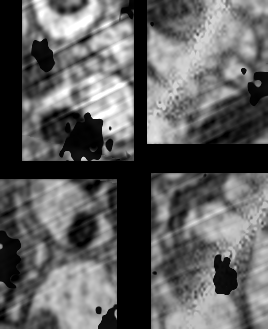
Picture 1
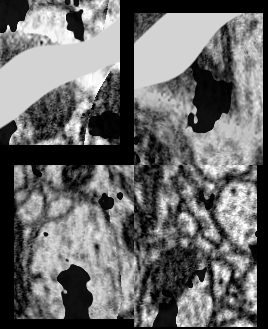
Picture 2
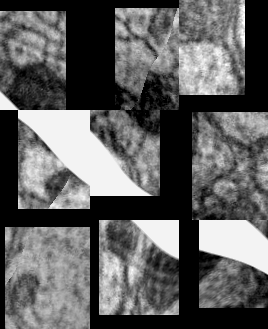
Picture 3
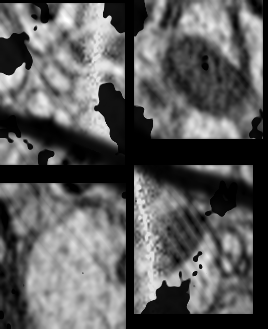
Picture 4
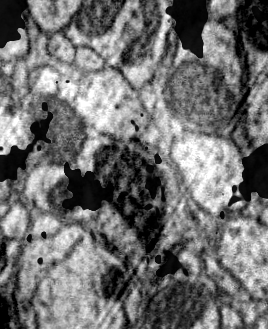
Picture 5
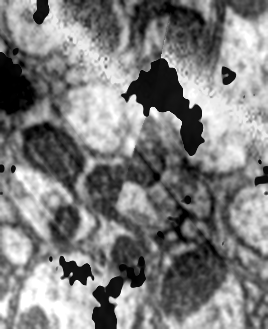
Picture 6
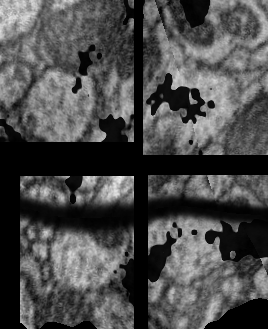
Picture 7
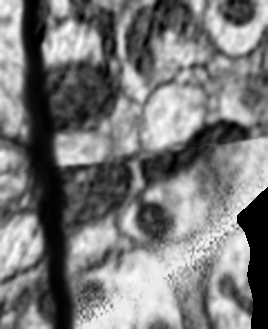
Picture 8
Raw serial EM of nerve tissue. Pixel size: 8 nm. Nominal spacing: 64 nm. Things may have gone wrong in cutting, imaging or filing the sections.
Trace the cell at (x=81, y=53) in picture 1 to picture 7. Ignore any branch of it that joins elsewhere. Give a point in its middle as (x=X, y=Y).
(x=262, y=57)

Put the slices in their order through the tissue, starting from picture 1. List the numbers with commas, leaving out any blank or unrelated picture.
1, 6, 8, 3, 5, 2, 4, 7

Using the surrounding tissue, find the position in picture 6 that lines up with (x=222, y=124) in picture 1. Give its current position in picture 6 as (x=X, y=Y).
(x=181, y=279)

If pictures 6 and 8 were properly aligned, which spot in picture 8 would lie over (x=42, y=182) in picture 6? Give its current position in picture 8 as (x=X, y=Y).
(x=176, y=179)

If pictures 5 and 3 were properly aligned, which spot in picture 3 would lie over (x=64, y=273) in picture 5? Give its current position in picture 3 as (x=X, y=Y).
(x=62, y=252)

